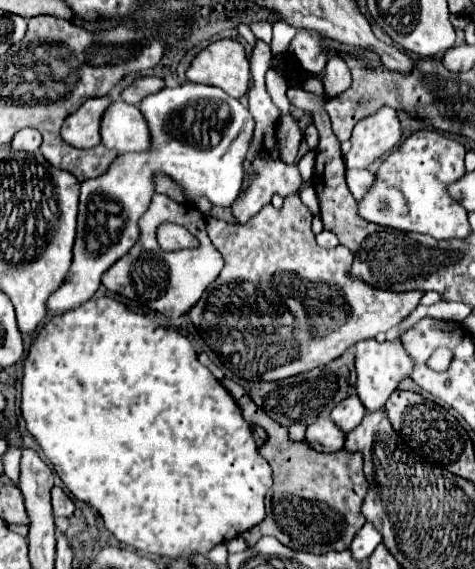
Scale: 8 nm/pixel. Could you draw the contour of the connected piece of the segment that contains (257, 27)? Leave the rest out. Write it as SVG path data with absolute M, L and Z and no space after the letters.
M256 22L250 26L253 34L258 38L266 42L269 46L272 40L272 26L268 22Z

